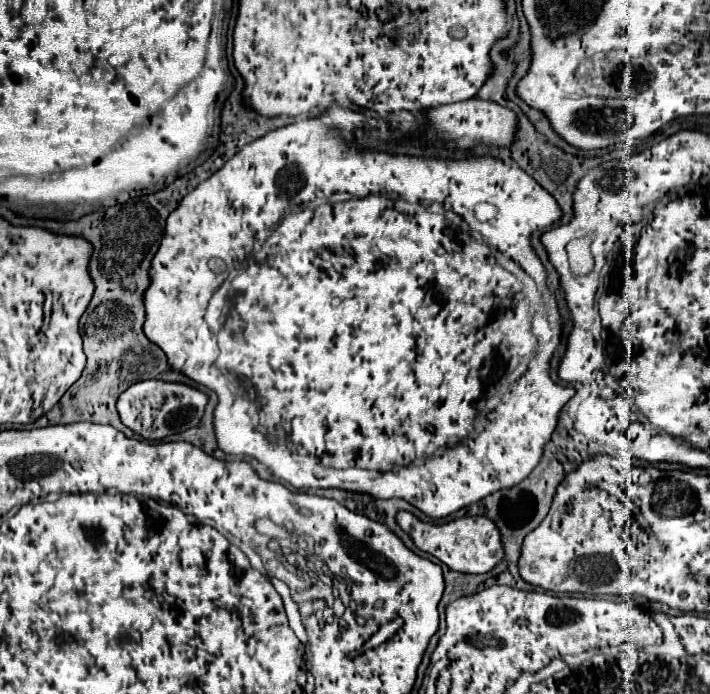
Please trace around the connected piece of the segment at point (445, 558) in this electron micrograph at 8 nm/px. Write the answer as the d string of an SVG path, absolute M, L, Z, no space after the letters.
M398 512L396 520L398 520L398 526L404 532L408 532L408 536L414 540L414 544L420 550L436 556L440 562L444 562L450 570L456 570L456 572L466 572L466 574L490 572L504 556L504 550L500 544L500 532L496 524L486 516L476 516L476 518L466 516L446 524L426 524L410 512Z

